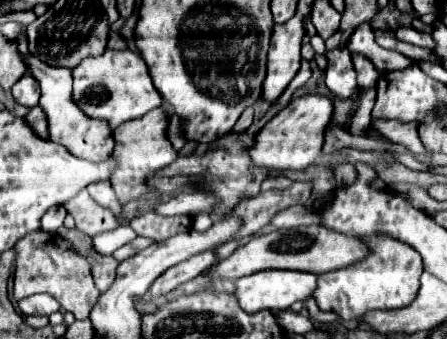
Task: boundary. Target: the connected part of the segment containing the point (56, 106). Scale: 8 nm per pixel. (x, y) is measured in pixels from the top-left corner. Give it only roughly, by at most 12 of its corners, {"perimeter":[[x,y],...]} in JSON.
{"perimeter":[[21,56],[41,86],[49,140],[89,162],[115,146],[71,100],[71,70]]}

